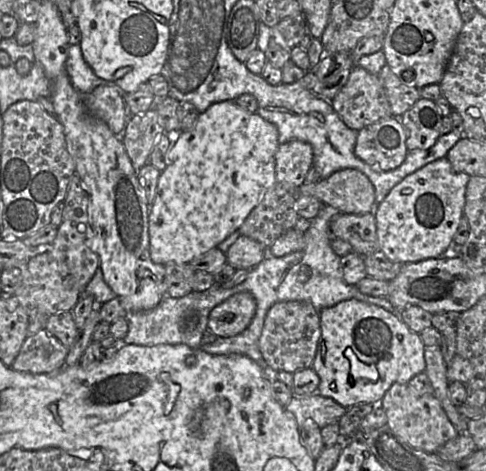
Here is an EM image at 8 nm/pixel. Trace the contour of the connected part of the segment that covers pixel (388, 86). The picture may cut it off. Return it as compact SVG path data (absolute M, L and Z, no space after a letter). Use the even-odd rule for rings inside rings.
M389 65L382 67L378 77L385 89L393 117L400 118L420 99L420 90L414 86L408 86L403 78L391 71Z

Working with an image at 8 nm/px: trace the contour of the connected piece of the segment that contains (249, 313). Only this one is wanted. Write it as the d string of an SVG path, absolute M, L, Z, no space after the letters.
M246 291L236 293L210 311L207 329L217 337L233 337L249 326L255 313L254 296Z

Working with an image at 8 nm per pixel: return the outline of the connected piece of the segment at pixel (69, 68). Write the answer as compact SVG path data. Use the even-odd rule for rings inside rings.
M80 43L68 47L66 71L73 87L81 94L88 94L100 85L111 83L98 77L85 62Z

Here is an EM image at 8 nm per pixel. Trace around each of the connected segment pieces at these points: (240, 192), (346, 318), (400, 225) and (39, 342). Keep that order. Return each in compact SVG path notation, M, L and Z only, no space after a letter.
M233 100L212 104L200 113L194 127L187 132L179 132L174 137L173 144L167 154L167 166L158 179L156 196L149 211L149 250L154 263L166 265L169 262L191 263L195 258L217 247L230 234L238 230L251 211L259 204L264 193L277 182L275 176L275 153L280 145L277 127L262 118L257 112L250 113L236 104Z
M349 299L319 312L321 337L313 370L320 378L317 393L334 399L345 408L357 403L379 404L394 383L407 384L412 377L425 371L424 348L420 335L404 323L398 313L357 299Z
M446 157L435 160L406 176L391 189L381 203L376 204L374 209L379 250L389 260L399 263L415 263L453 253L453 239L464 215L466 186L469 179L468 174L454 171Z
M43 328L25 339L11 368L31 374L51 374L65 366L68 351Z

